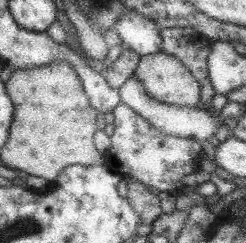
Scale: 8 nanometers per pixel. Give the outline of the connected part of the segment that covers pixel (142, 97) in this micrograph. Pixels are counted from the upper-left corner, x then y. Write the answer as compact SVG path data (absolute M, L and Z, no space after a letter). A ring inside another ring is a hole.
M133 74L125 80L119 92L120 102L126 104L139 116L145 117L152 124L152 127L157 132L161 132L161 134L167 134L167 136L173 136L173 138L185 138L202 142L203 140L208 140L217 132L217 125L220 120L216 116L211 116L205 109L167 105L157 102L146 93L142 84Z

